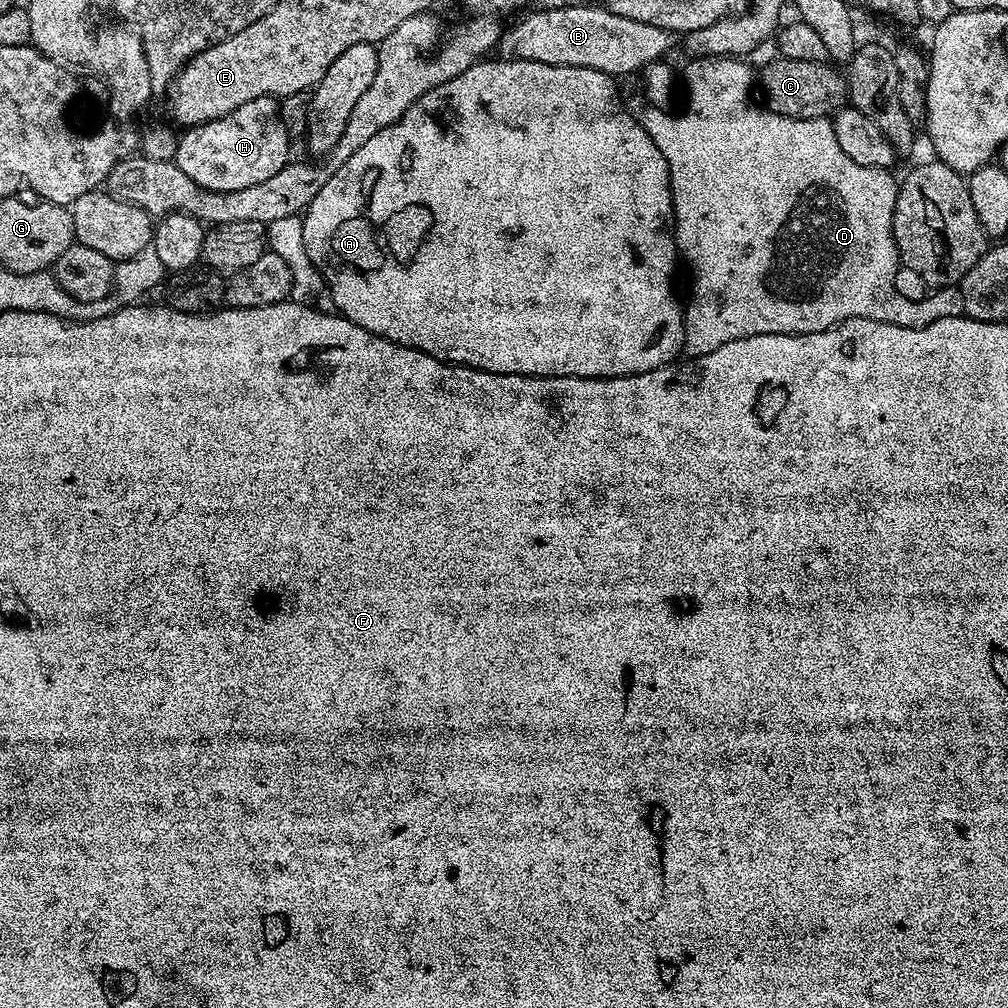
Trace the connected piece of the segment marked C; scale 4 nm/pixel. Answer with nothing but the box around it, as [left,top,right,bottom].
[758,59,848,120]

